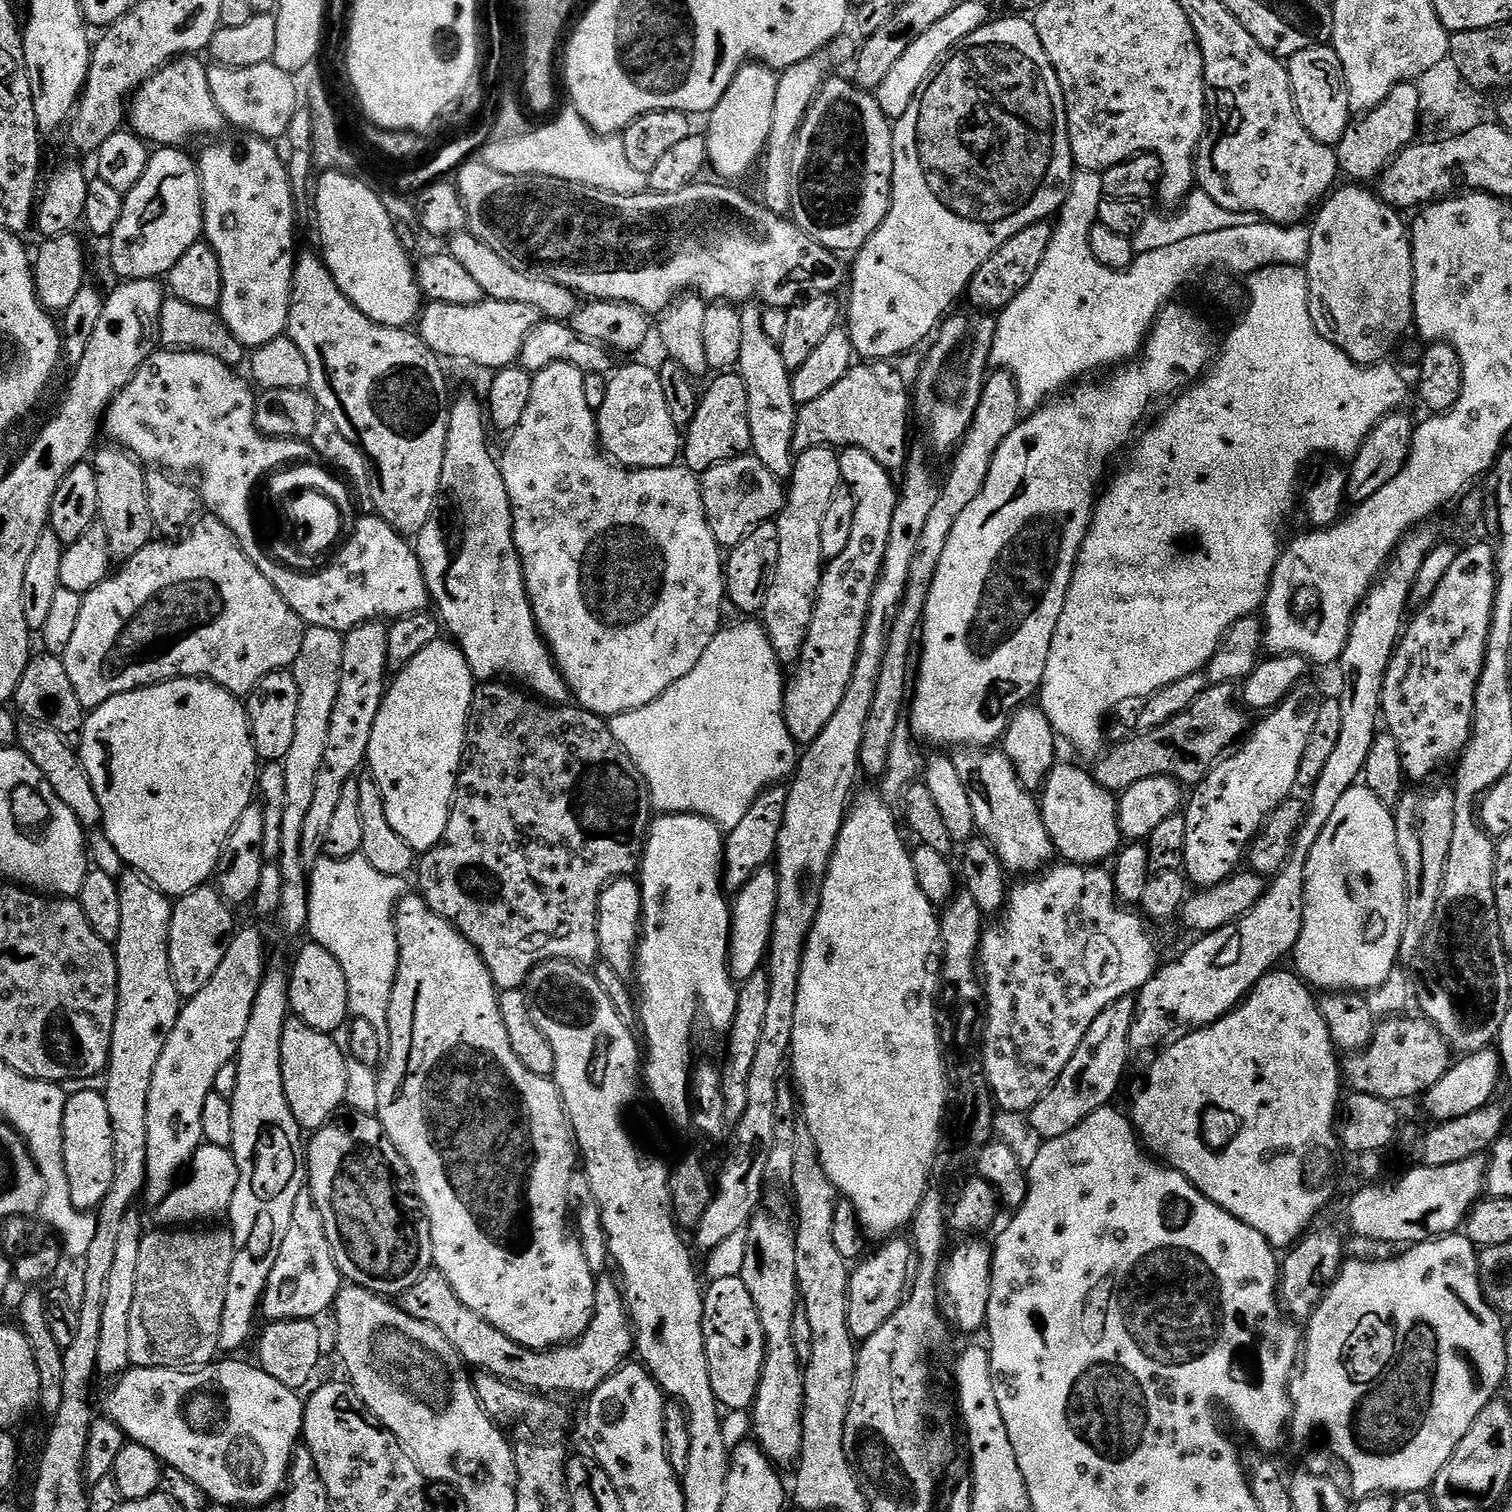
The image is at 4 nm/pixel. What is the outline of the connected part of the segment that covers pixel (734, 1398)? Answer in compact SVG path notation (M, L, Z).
M740 1275L718 1278L709 1285L704 1292L704 1345L710 1386L717 1404L731 1411L748 1410L756 1402L768 1353L762 1322L754 1298L750 1298L750 1290L746 1290L746 1282L742 1282Z

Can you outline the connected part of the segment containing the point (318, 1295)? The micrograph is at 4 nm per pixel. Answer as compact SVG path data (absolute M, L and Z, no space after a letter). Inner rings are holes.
M303 1190L295 1199L286 1239L282 1241L282 1250L278 1250L278 1262L274 1262L274 1270L270 1270L270 1282L266 1282L262 1301L263 1319L268 1322L316 1320L327 1308L329 1311L335 1305L341 1287L342 1277L336 1265L334 1250L330 1250L330 1238L326 1238L322 1213L312 1193Z

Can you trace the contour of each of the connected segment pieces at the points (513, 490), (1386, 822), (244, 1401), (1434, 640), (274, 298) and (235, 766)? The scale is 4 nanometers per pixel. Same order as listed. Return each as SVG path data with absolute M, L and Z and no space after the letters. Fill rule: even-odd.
M558 362L535 373L530 390L530 403L522 414L522 422L507 437L504 456L499 457L500 473L506 482L506 494L512 507L512 533L524 571L524 588L532 604L536 626L544 638L548 650L556 661L556 669L564 675L569 693L575 703L596 716L611 718L623 712L633 712L658 698L678 678L686 678L698 658L706 654L706 646L722 627L720 607L725 607L724 570L722 549L708 525L706 510L702 506L702 494L697 473L687 466L670 468L622 468L602 451L600 435L596 432L596 412L586 403L582 387L584 373L578 366Z
M1357 786L1346 790L1342 794L1334 814L1330 814L1330 822L1318 834L1318 842L1314 842L1314 850L1310 850L1306 862L1306 886L1304 887L1304 929L1298 938L1294 949L1296 956L1295 971L1301 980L1307 982L1313 989L1319 990L1351 990L1357 994L1367 994L1374 988L1381 988L1390 978L1390 974L1397 971L1400 960L1402 934L1406 926L1406 898L1408 886L1406 884L1406 870L1402 864L1402 854L1398 852L1398 834L1396 833L1396 818L1393 809L1383 804L1370 789Z
M220 1358L195 1370L129 1367L128 1371L113 1383L116 1385L109 1390L108 1397L104 1400L104 1408L108 1411L105 1412L107 1419L115 1422L131 1443L146 1446L167 1467L186 1474L186 1478L190 1478L190 1482L194 1482L194 1486L198 1486L198 1490L202 1490L208 1495L208 1499L213 1505L229 1504L230 1507L236 1508L241 1504L244 1508L260 1510L265 1504L273 1503L285 1491L288 1471L292 1468L292 1455L295 1454L302 1440L305 1401L297 1389L282 1386L282 1382L270 1378L270 1374L266 1374L255 1363L247 1364L244 1360L236 1359L240 1358Z
M1491 543L1476 544L1473 548L1466 549L1465 552L1464 549L1457 551L1456 557L1454 558L1454 566L1450 566L1450 570L1446 570L1446 578L1442 578L1442 586L1438 586L1438 590L1434 590L1432 597L1417 611L1420 613L1418 613L1416 617L1413 615L1411 619L1407 621L1406 627L1403 629L1400 642L1396 645L1396 652L1393 654L1390 666L1386 670L1386 678L1382 686L1382 706L1380 707L1380 711L1387 731L1391 732L1392 736L1398 742L1398 750L1402 754L1402 770L1409 781L1420 780L1416 782L1428 782L1428 779L1430 779L1435 772L1442 771L1452 759L1455 761L1457 757L1463 753L1464 749L1468 747L1468 740L1472 736L1474 696L1478 690L1478 682L1482 678L1484 661L1488 658L1488 639L1490 638L1495 601L1496 549Z
M229 134L221 135L219 138L213 139L211 142L213 144L208 144L204 149L201 150L200 156L198 155L198 167L200 170L200 189L202 190L202 202L204 203L204 234L203 239L208 243L209 246L214 250L214 254L218 254L218 266L222 270L222 298L220 299L220 307L218 309L218 315L223 318L226 322L226 326L236 338L238 342L242 342L242 346L245 350L251 350L257 348L258 346L266 346L266 342L274 342L274 338L285 335L288 330L288 315L290 314L290 302L292 301L292 275L296 269L296 257L298 255L298 247L296 248L296 215L298 215L298 209L296 206L296 200L293 196L293 191L291 188L291 179L288 177L288 165L286 163L285 157L279 156L276 153L277 145L270 140L264 140L260 136L254 136L251 134L232 134L236 136L228 136Z
M182 676L178 680L164 680L161 684L151 684L145 688L135 688L126 694L118 694L102 706L91 709L84 722L84 731L79 733L78 755L84 764L86 774L98 794L98 806L102 806L102 827L106 838L110 838L118 858L131 871L140 873L154 887L169 898L179 898L190 894L195 888L205 887L215 877L216 867L222 854L222 846L228 843L234 830L234 822L242 818L242 810L254 803L258 792L258 757L248 725L248 710L241 697L227 692L213 680L201 680L199 676Z

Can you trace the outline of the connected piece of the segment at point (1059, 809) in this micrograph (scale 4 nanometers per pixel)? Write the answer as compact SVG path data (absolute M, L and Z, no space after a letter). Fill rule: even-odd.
M1057 763L1044 782L1038 803L1042 822L1046 822L1046 834L1050 834L1052 847L1061 861L1100 866L1120 851L1122 837L1116 813L1117 797L1106 791L1089 769L1087 772L1076 764Z

